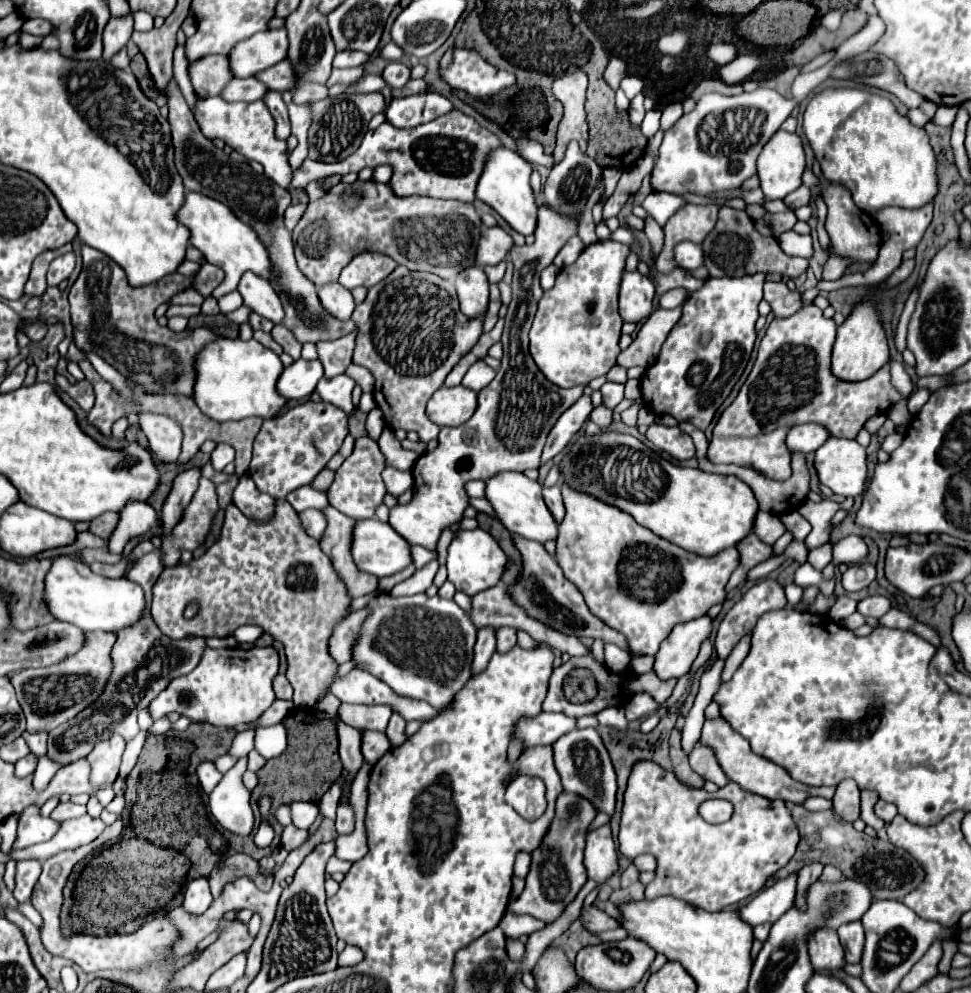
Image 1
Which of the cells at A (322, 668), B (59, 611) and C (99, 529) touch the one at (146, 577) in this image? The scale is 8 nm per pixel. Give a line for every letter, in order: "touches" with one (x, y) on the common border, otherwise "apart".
A: touches (153, 585)
B: touches (140, 588)
C: apart

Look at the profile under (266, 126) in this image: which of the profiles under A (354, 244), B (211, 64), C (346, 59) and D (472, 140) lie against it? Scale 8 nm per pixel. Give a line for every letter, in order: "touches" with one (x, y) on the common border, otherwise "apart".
A: apart
B: touches (209, 96)
C: apart
D: touches (290, 178)

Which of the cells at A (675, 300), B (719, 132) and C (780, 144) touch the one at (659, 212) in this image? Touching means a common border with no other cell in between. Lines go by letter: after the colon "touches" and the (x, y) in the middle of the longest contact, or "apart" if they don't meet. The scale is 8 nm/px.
A: apart
B: touches (667, 192)
C: apart

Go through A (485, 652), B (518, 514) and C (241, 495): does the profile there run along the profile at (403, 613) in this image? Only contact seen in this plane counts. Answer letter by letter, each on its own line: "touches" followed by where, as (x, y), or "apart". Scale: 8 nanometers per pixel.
A: touches (473, 652)
B: apart
C: apart

